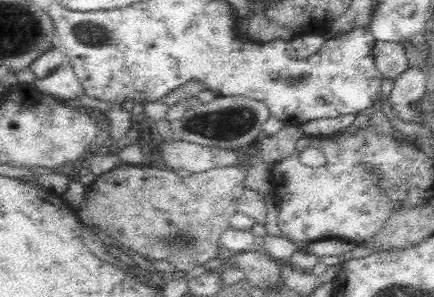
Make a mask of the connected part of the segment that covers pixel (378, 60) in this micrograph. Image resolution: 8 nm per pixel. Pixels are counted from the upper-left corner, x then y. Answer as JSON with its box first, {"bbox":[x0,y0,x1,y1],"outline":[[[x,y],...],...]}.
{"bbox":[373,40,409,80],"outline":[[[377,40],[373,54],[378,71],[386,79],[396,80],[409,65],[404,47],[396,41]]]}

